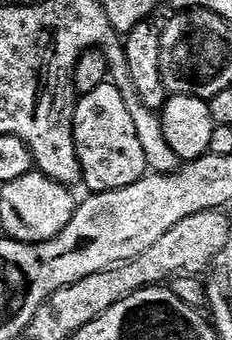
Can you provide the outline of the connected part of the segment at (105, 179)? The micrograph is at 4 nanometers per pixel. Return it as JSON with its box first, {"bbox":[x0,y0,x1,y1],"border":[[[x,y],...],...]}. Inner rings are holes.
{"bbox":[74,83,148,193],"border":[[[107,83],[96,87],[96,91],[81,94],[77,98],[75,107],[74,139],[76,155],[79,157],[82,168],[82,181],[90,193],[107,193],[116,191],[120,187],[128,187],[136,183],[140,178],[147,176],[148,166],[144,147],[140,143],[140,135],[136,131],[136,123],[126,106],[124,95],[118,90],[118,86]]]}

